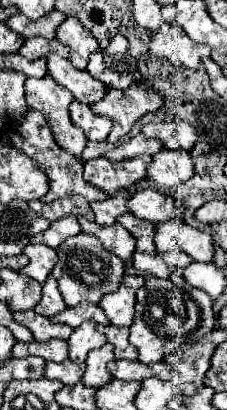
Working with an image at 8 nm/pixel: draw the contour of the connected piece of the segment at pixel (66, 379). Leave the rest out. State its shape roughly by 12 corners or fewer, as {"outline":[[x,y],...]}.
{"outline":[[68,359],[46,363],[46,377],[76,385],[84,375],[80,363]]}

